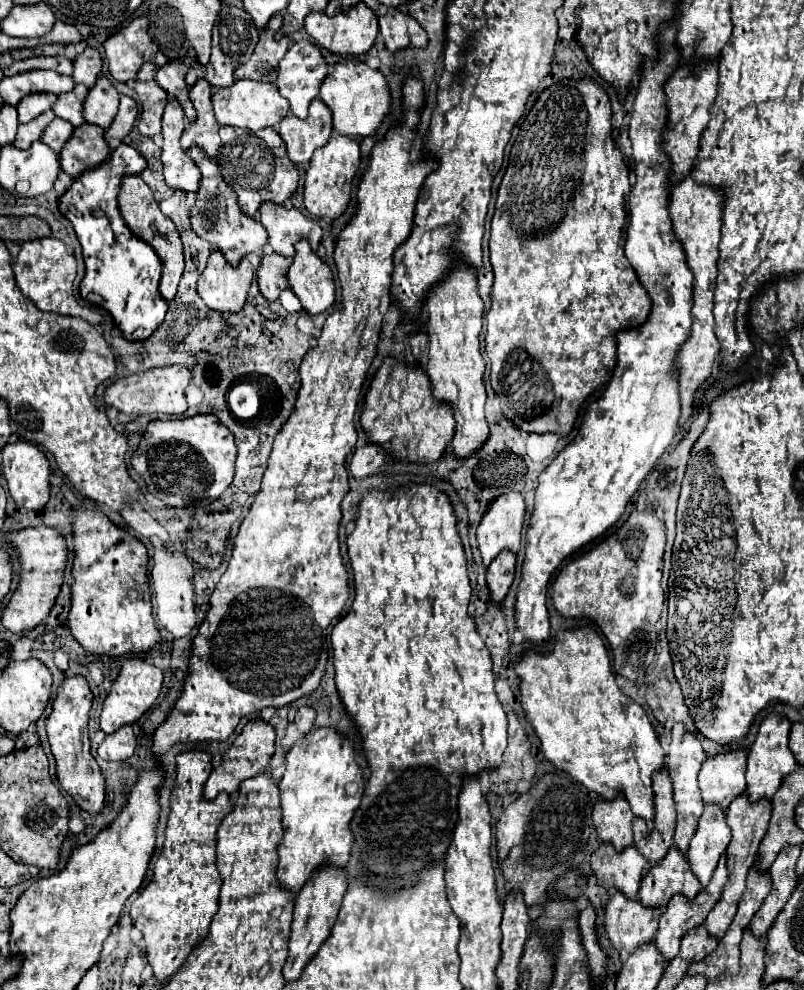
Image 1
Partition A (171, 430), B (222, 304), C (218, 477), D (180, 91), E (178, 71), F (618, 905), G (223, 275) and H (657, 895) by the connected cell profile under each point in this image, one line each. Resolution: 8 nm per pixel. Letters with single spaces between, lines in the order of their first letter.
A C
B G
D E
F
H

